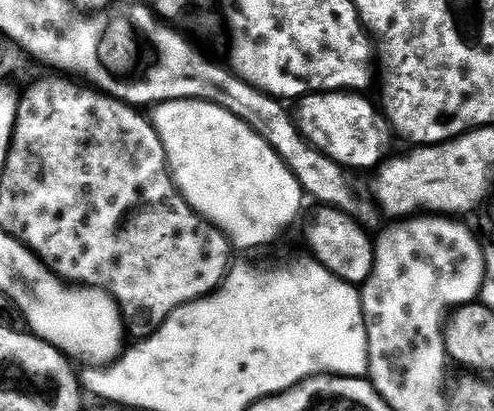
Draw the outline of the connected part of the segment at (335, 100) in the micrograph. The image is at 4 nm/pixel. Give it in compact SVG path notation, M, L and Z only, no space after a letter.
M315 91L308 95L301 96L295 107L295 118L297 120L297 128L310 139L327 157L331 157L337 163L346 169L354 169L365 171L368 167L372 169L380 168L386 162L389 154L389 146L395 140L395 132L390 127L390 123L385 115L373 103L361 93L350 93L347 91Z

